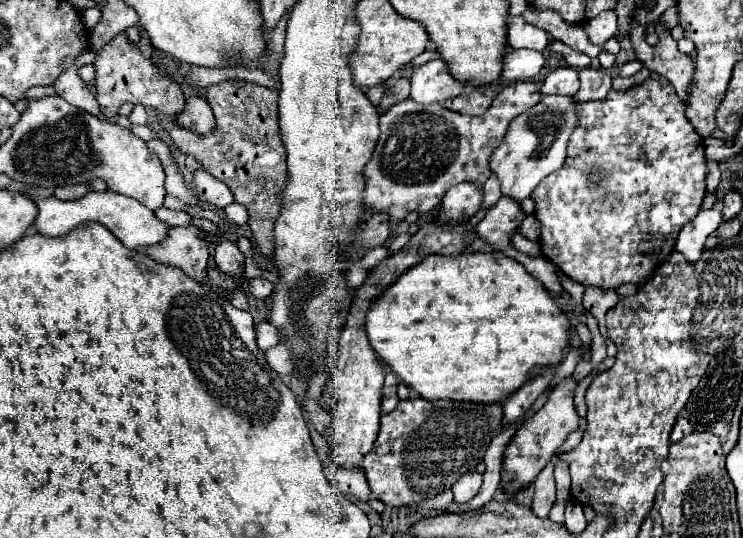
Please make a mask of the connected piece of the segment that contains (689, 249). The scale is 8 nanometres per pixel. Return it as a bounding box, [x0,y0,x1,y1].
[676,208,722,263]

